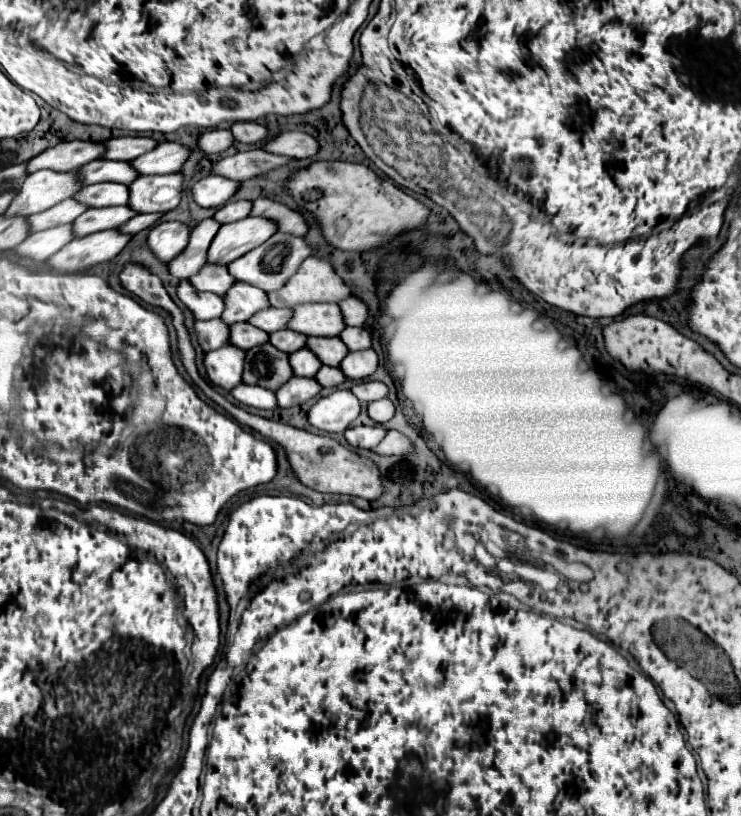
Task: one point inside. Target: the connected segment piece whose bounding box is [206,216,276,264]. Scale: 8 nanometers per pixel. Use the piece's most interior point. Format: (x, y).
(232, 240)

